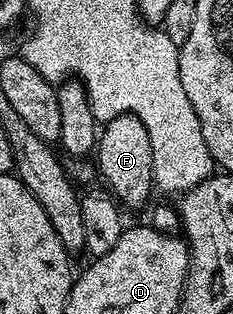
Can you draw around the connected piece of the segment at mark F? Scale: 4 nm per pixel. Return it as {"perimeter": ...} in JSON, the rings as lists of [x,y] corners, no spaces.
{"perimeter":[[[117,116],[105,121],[96,145],[98,156],[98,172],[106,182],[109,195],[119,205],[127,204],[130,208],[138,208],[150,196],[150,188],[155,187],[154,163],[152,162],[152,142],[148,138],[148,130],[144,130],[144,122],[135,116]]]}

